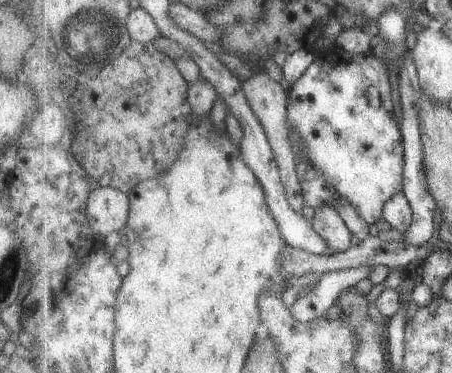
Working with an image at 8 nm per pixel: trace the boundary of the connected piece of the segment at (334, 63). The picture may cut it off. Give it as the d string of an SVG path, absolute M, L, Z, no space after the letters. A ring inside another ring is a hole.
M335 43L334 48L326 48L317 52L316 60L310 65L310 68L306 70L304 76L295 82L291 87L289 93L289 106L288 106L288 120L289 124L298 132L303 138L305 148L309 151L309 156L317 169L317 172L314 170L309 170L308 161L298 161L297 162L297 175L299 176L301 185L304 188L305 192L305 204L312 206L313 208L322 207L323 205L328 205L330 207L334 206L340 199L346 199L354 208L357 208L358 214L368 224L374 224L378 222L380 218L383 217L383 210L385 204L391 199L394 198L398 193L403 192L404 184L404 171L405 171L405 142L403 139L403 133L401 128L400 119L398 116L394 115L394 104L392 104L392 98L390 97L390 84L388 83L388 66L385 63L384 59L376 58L371 52L358 53L348 52L347 50L342 49L342 54L338 54L338 44ZM374 90L378 90L378 96L380 104L375 103Z

